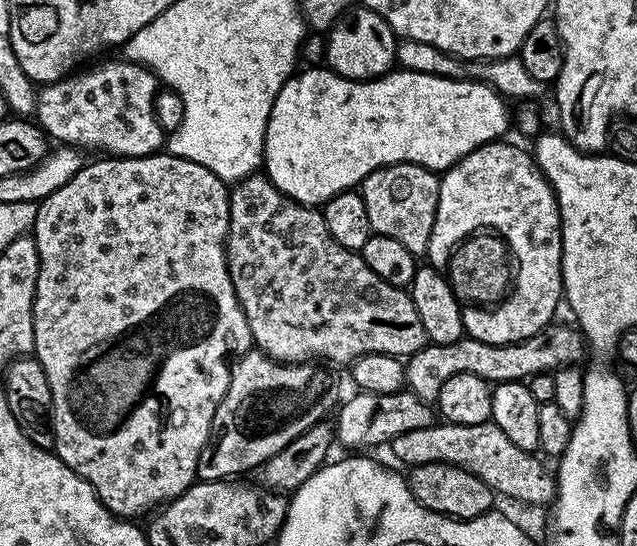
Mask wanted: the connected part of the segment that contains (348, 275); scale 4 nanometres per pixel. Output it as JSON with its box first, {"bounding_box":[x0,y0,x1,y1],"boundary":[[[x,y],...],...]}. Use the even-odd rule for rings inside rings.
{"bounding_box":[226,174,428,365],"boundary":[[[265,174],[246,176],[242,180],[237,181],[229,189],[229,193],[230,225],[228,226],[226,238],[227,266],[231,274],[232,286],[235,287],[236,298],[239,299],[244,316],[248,318],[248,327],[251,330],[251,338],[256,345],[257,351],[265,352],[267,356],[280,361],[281,364],[329,362],[331,365],[346,363],[346,365],[349,365],[351,362],[359,360],[362,356],[409,358],[426,347],[428,341],[424,334],[424,326],[420,323],[420,314],[416,314],[416,306],[412,302],[409,291],[384,282],[384,278],[380,278],[380,274],[376,274],[368,267],[361,254],[340,246],[340,242],[336,242],[336,238],[332,238],[332,234],[328,234],[328,226],[317,207],[308,204],[298,204],[296,201],[288,199],[270,181],[270,177]]]}

